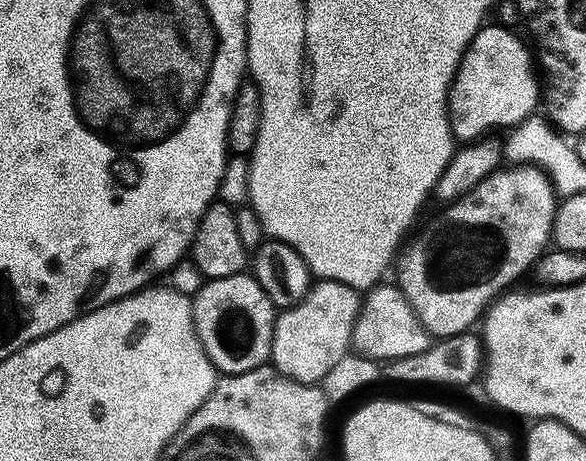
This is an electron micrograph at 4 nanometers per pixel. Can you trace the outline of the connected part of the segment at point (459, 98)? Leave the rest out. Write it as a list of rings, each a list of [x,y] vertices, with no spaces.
[[[486,25],[475,41],[471,41],[453,88],[449,90],[449,124],[453,138],[458,144],[468,145],[488,140],[494,134],[492,131],[508,132],[535,115],[542,95],[530,48],[529,51],[525,48],[524,41],[515,32]]]

